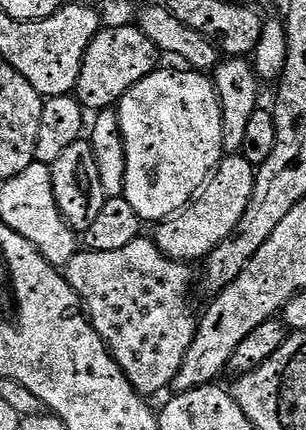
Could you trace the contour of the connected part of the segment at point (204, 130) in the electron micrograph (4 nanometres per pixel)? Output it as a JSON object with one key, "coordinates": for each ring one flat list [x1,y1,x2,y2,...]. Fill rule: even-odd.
{"coordinates":[[157,69,143,75,138,82,132,84,118,100,118,118,120,121,120,139,124,143,124,170,123,170,123,186,122,198,130,203,130,209,134,209,134,213,138,213,141,221,163,221,170,215,181,211,186,205,186,201,190,201,190,197,195,191,208,179,209,173,219,164,224,150,224,126,222,125,222,109,220,108,220,98,216,96,215,82,207,74,191,69,180,69,184,71,163,71]]}

